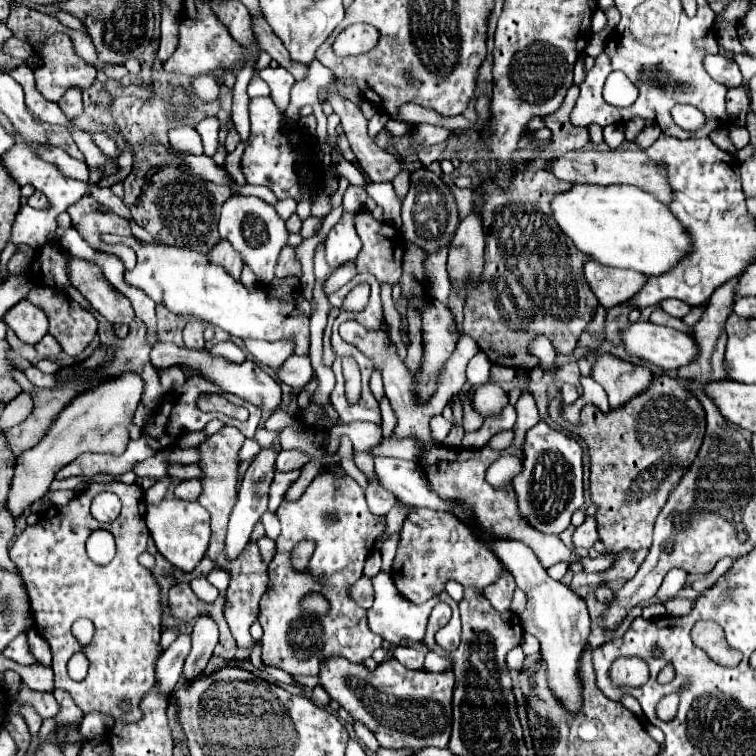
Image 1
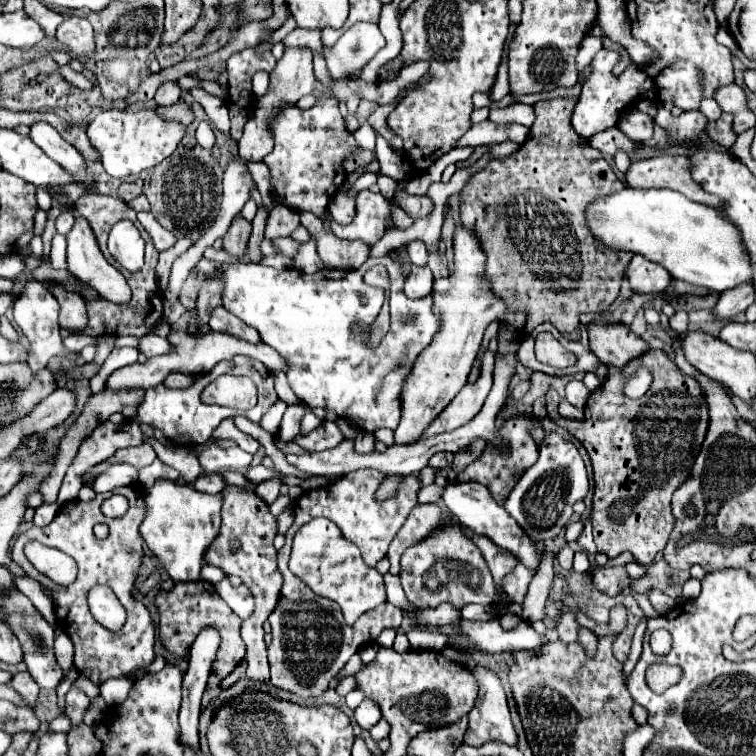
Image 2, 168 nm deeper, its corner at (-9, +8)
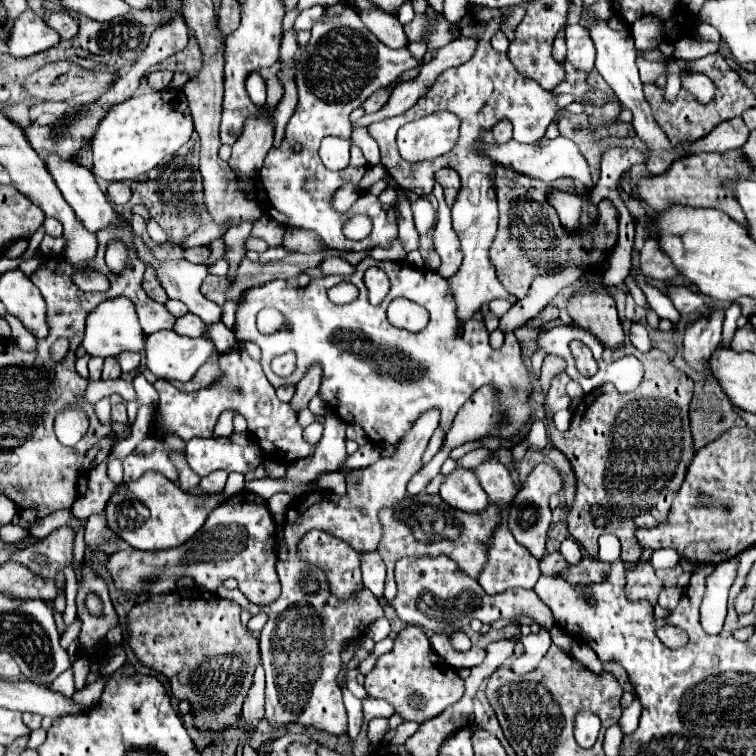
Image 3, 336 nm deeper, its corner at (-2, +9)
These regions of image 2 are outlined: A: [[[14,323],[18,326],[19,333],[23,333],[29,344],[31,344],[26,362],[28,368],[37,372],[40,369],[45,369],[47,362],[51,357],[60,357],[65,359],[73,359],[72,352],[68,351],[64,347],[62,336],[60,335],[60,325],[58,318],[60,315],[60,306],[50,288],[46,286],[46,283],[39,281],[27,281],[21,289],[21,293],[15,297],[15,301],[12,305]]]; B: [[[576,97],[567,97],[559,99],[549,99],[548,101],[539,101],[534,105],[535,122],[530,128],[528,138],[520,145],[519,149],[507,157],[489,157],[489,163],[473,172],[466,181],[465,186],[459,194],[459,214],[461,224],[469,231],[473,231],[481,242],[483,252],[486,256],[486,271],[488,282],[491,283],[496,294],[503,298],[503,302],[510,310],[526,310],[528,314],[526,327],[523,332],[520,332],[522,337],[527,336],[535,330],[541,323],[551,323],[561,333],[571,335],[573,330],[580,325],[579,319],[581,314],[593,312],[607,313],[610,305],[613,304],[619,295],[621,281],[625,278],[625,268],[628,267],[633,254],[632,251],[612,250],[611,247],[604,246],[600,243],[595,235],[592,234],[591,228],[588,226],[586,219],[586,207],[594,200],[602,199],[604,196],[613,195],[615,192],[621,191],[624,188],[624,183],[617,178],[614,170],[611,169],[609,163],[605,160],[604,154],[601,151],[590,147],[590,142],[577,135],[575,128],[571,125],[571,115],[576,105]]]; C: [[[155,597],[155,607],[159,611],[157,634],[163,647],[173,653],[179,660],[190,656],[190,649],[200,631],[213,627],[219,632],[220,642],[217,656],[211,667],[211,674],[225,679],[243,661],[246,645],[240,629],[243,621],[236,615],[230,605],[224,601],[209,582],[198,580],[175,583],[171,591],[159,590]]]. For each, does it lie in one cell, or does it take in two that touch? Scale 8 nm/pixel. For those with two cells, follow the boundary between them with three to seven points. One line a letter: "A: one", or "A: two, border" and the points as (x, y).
A: one
B: one
C: one

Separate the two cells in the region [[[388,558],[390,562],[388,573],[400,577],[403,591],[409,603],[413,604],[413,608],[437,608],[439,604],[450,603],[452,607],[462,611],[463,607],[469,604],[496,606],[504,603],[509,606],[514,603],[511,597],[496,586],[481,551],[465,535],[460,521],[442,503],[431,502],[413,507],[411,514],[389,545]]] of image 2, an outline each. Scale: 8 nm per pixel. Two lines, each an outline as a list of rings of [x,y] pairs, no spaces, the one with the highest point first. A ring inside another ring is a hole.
[[[425,503],[413,507],[405,523],[391,541],[388,548],[390,575],[400,575],[400,560],[405,550],[427,539],[436,528],[446,524],[460,524],[460,521],[448,511],[442,503]]]
[[[461,524],[436,528],[427,539],[406,549],[401,556],[398,577],[407,600],[416,609],[437,608],[439,604],[450,603],[462,611],[469,604],[496,606],[504,603],[509,606],[514,603],[496,586],[481,551],[465,535]]]

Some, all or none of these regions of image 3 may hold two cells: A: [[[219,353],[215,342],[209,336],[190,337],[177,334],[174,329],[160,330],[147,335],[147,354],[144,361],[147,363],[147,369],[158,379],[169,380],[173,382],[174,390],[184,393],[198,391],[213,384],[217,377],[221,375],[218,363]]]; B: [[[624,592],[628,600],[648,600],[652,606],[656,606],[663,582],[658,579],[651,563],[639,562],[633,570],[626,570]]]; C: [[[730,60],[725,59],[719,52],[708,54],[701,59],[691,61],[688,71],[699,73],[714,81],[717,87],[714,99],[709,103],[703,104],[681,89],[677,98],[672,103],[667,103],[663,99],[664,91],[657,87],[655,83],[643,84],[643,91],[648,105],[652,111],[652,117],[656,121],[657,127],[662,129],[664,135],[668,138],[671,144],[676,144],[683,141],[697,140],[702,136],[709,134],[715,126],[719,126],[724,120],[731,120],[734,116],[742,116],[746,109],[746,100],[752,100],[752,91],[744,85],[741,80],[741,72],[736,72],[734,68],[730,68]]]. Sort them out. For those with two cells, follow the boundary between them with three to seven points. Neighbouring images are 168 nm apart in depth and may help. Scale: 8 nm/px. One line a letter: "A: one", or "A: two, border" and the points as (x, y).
A: two, border (217, 351), (187, 381), (180, 382), (175, 380), (173, 382)
B: one
C: one

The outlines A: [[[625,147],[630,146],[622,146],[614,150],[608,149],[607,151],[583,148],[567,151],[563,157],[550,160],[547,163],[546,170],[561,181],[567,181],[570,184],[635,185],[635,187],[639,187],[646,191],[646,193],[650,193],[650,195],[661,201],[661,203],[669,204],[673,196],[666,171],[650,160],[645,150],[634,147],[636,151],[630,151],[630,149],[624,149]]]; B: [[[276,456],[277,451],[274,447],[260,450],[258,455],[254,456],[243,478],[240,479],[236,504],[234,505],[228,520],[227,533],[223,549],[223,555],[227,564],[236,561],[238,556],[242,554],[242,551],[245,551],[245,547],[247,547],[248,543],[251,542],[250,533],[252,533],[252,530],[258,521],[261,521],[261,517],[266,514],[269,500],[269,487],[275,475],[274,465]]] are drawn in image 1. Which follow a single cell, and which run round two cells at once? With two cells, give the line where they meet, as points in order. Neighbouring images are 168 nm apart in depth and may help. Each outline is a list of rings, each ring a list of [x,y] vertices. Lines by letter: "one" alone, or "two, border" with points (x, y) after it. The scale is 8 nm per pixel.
A: one
B: one

